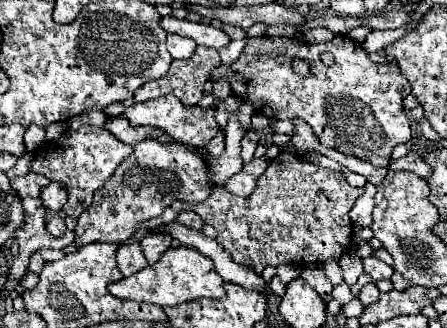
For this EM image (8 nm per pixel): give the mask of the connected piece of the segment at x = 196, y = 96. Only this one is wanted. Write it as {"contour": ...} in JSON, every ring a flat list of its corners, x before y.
{"contour":[[197,47,193,57,183,61,173,61,171,69,165,77,149,81,147,85,139,87,133,95,135,103,149,101,159,95,177,95,177,99,185,107,193,107,203,97,203,85,209,79,211,71,217,67,219,59,213,59,213,49]]}

